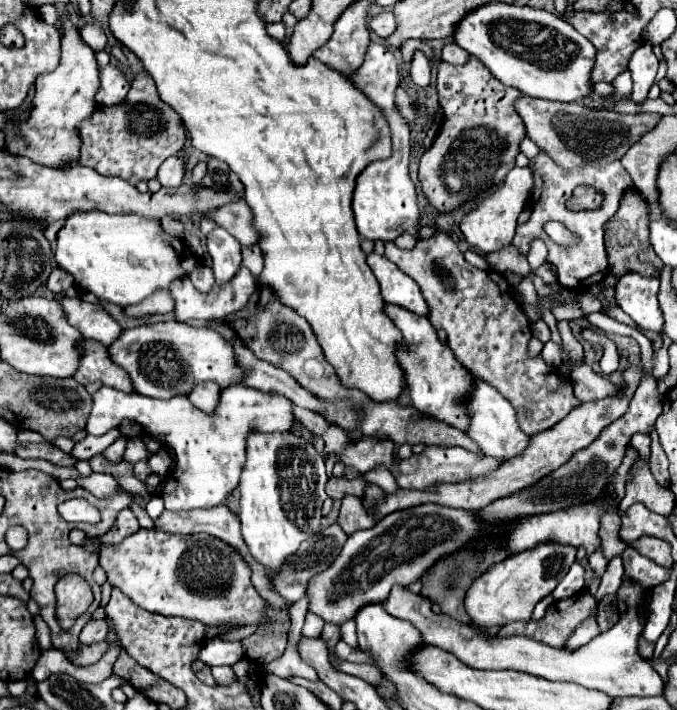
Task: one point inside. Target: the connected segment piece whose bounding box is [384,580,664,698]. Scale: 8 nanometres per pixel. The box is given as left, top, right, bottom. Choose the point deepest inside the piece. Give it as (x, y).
(610, 663)

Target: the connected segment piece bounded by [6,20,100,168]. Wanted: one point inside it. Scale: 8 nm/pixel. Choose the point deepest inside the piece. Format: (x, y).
(65, 97)

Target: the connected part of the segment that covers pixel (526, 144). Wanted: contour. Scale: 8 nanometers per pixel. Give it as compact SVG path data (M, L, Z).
M524 138L520 150L522 150L522 154L528 158L528 164L534 164L534 156L538 156L538 152L540 152L538 146L536 146L530 138Z

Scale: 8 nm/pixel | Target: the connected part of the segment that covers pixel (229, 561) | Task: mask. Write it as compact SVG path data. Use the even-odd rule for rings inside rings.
M138 530L136 534L124 538L120 544L102 546L100 566L104 568L112 588L122 590L134 604L138 604L148 612L192 618L212 628L218 628L218 626L242 628L250 624L256 624L262 628L268 624L264 620L264 600L260 598L260 594L250 582L248 564L240 558L240 554L232 546L212 536L206 536L206 534L178 536L162 530Z

